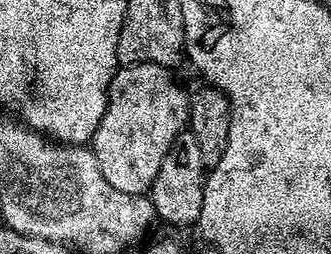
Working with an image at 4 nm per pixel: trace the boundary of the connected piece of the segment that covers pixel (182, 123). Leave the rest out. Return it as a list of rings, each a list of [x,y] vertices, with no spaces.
[[[134,61],[128,62],[129,65],[120,66],[115,72],[115,78],[111,81],[111,90],[107,101],[107,108],[101,117],[101,121],[95,130],[93,140],[93,150],[97,157],[97,165],[101,165],[101,173],[105,173],[105,181],[109,181],[115,189],[121,189],[121,193],[133,193],[134,195],[142,195],[150,192],[153,181],[157,177],[157,169],[161,169],[161,161],[165,161],[165,153],[169,153],[169,149],[175,143],[175,138],[184,131],[188,126],[191,118],[191,100],[189,98],[188,88],[183,88],[177,80],[174,79],[172,68],[162,67],[156,63],[137,63]]]

